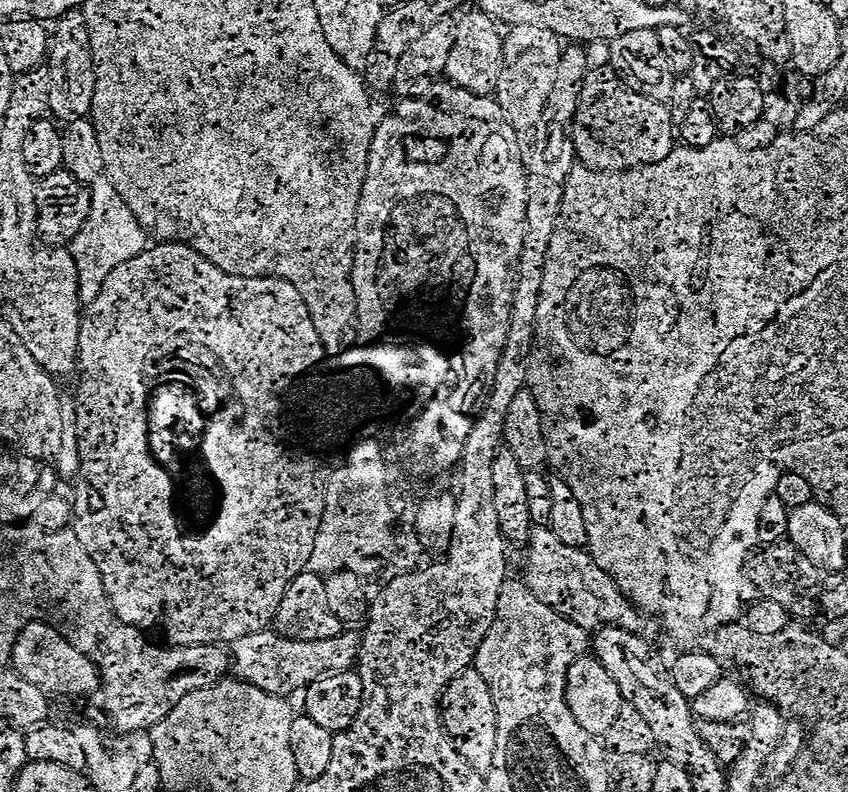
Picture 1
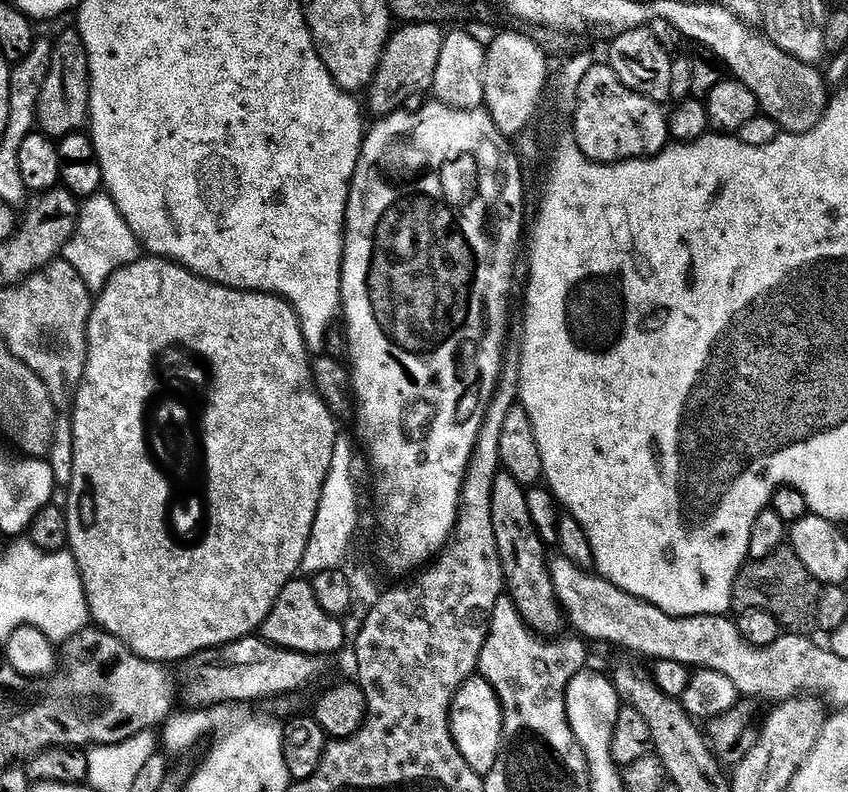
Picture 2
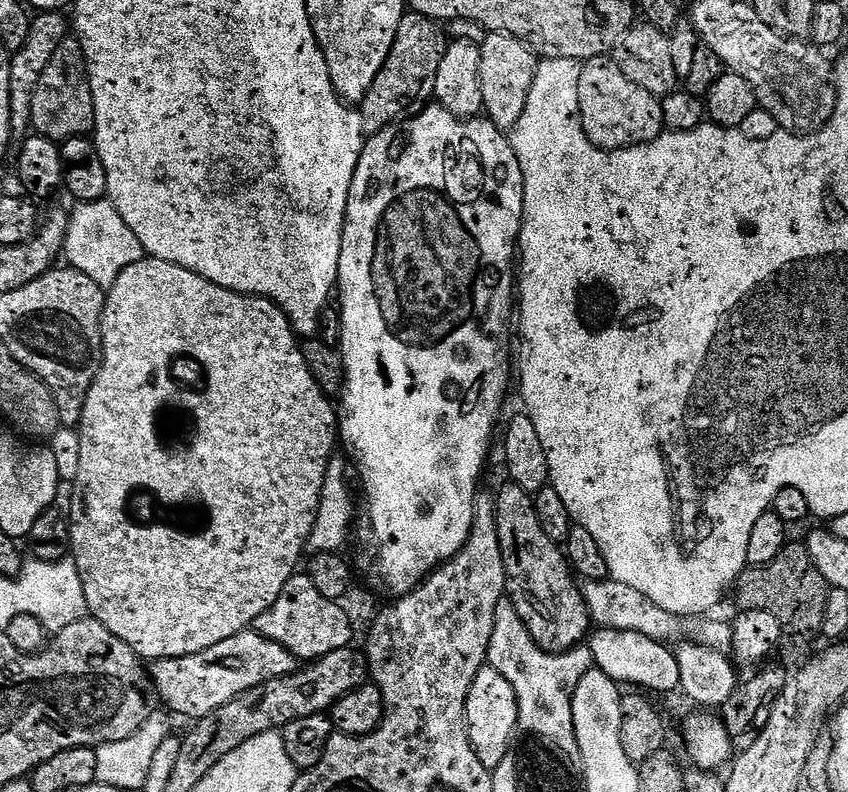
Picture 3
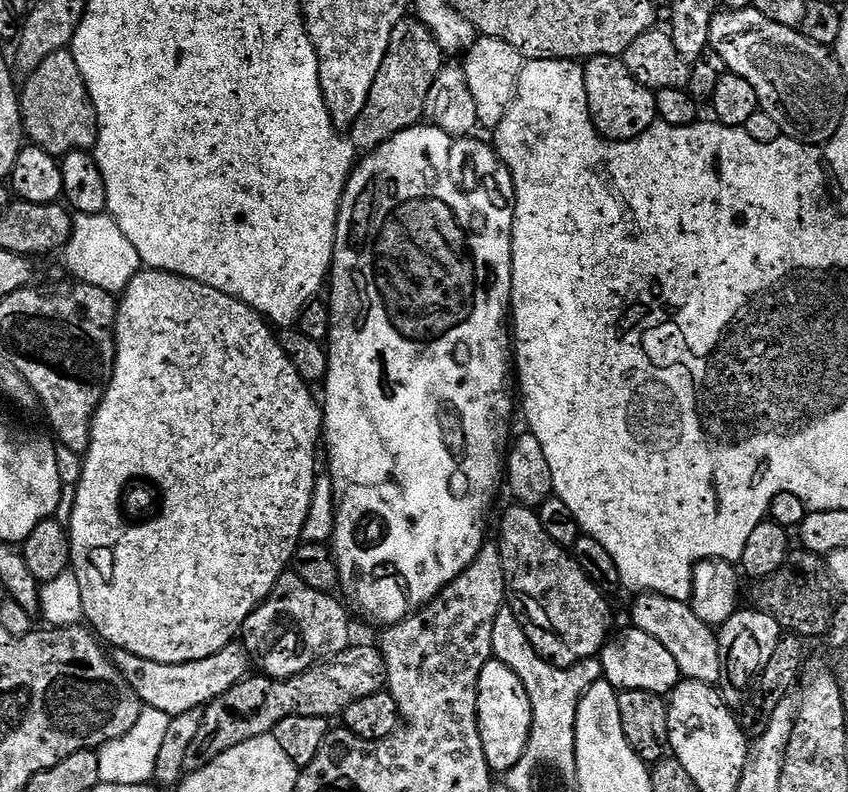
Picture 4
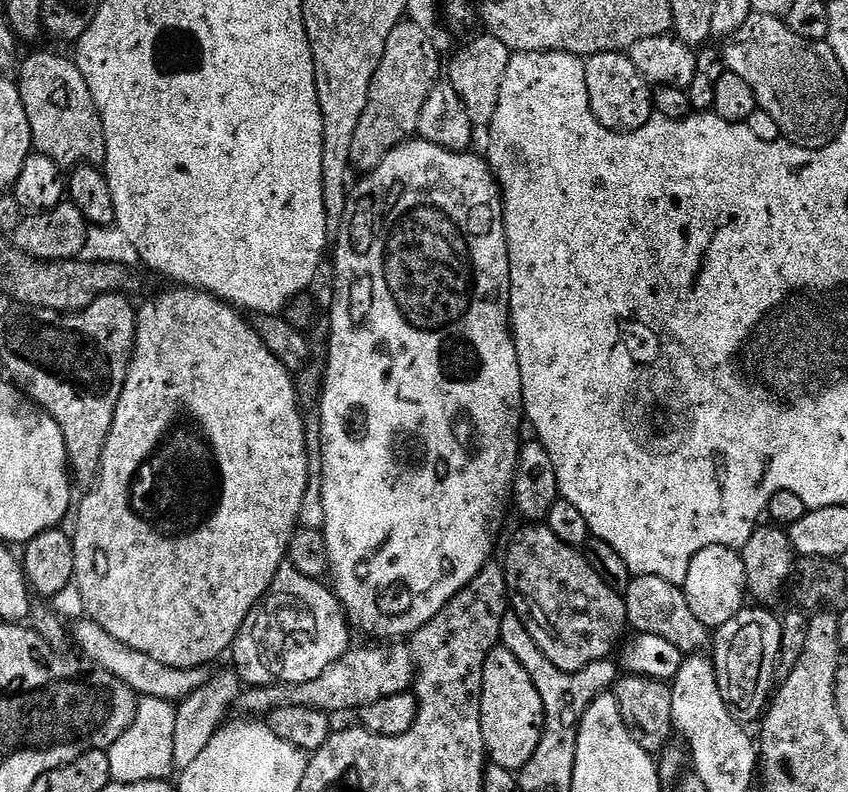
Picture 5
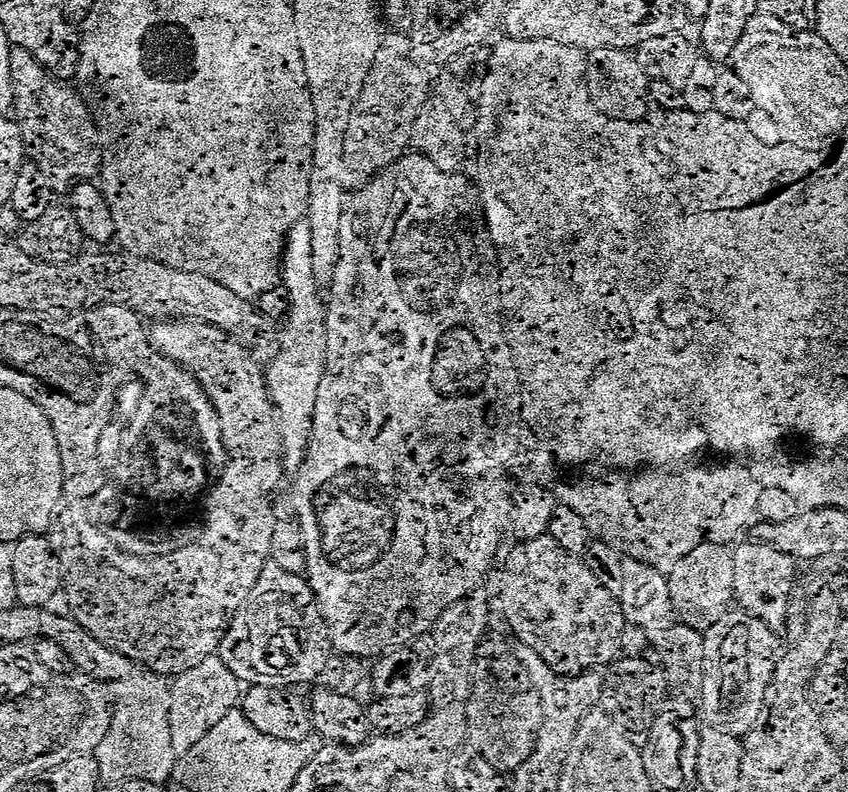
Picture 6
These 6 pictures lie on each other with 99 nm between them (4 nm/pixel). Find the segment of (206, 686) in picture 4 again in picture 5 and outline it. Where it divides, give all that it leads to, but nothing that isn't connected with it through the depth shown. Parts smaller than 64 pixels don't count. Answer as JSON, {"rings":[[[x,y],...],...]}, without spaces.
{"rings":[[[80,618],[76,625],[70,628],[70,640],[76,643],[76,648],[96,668],[101,668],[108,676],[121,680],[132,692],[137,692],[140,698],[158,698],[169,702],[179,702],[189,693],[198,689],[206,682],[205,673],[198,668],[171,668],[162,662],[154,662],[146,654],[118,642],[94,621]]]}

